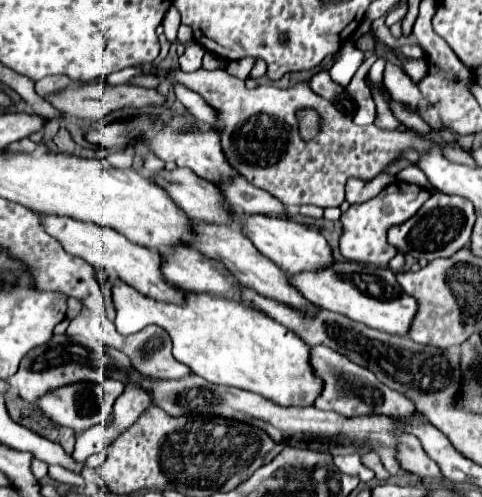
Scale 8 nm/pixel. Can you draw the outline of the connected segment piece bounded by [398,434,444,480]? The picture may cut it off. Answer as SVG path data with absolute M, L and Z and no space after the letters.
M402 434L398 444L398 458L402 470L410 470L420 478L432 478L432 480L444 480L440 474L440 468L428 454L424 454L424 448L420 446L420 440L412 434Z

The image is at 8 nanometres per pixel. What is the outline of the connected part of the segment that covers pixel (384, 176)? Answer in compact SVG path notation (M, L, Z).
M382 172L376 178L372 178L370 182L364 182L362 178L350 178L346 184L346 200L352 202L366 202L370 198L374 198L382 188L386 188L388 184L396 182L396 176Z

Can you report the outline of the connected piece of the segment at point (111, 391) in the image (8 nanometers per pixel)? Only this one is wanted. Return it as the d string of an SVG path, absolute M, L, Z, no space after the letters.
M106 378L104 382L74 382L72 386L60 386L56 390L48 390L48 394L40 396L36 404L52 422L68 426L76 432L84 432L90 426L104 424L108 420L108 416L112 414L112 404L122 390L124 390L124 384L112 378Z

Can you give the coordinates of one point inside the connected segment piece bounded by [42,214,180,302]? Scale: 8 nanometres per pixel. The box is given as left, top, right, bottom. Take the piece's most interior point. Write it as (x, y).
(137, 266)

